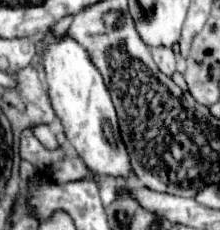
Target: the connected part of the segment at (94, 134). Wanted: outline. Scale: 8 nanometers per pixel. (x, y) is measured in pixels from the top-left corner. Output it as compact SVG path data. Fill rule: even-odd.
M47 32L43 38L43 68L53 110L63 122L67 140L75 146L87 168L99 176L115 176L125 180L133 176L109 90L105 88L99 70L91 64L85 48L67 36L55 38L51 32Z

